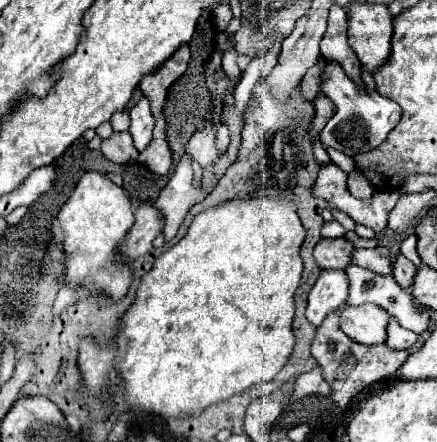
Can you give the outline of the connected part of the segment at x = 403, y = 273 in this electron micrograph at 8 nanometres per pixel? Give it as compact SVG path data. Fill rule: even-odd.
M398 254L396 256L396 262L394 262L394 270L392 270L392 276L394 280L402 286L402 288L408 288L412 278L414 278L414 272L416 272L416 266L404 256L404 254Z

